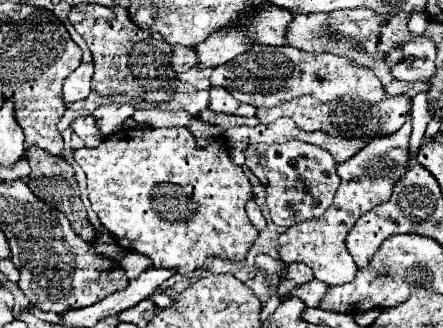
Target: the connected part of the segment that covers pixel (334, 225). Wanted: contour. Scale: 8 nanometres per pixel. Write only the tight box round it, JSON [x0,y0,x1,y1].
[277,113,412,285]

